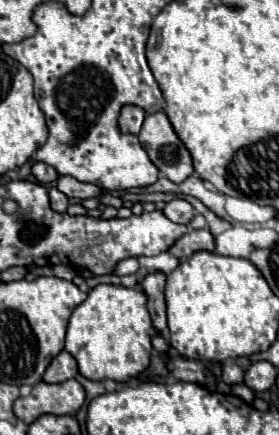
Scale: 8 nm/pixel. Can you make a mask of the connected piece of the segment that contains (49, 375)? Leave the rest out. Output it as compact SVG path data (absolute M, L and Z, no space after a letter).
M61 351L51 361L51 365L47 367L47 371L43 375L43 381L45 383L63 383L63 381L75 379L75 377L77 377L77 363L75 363L75 359L67 351Z

